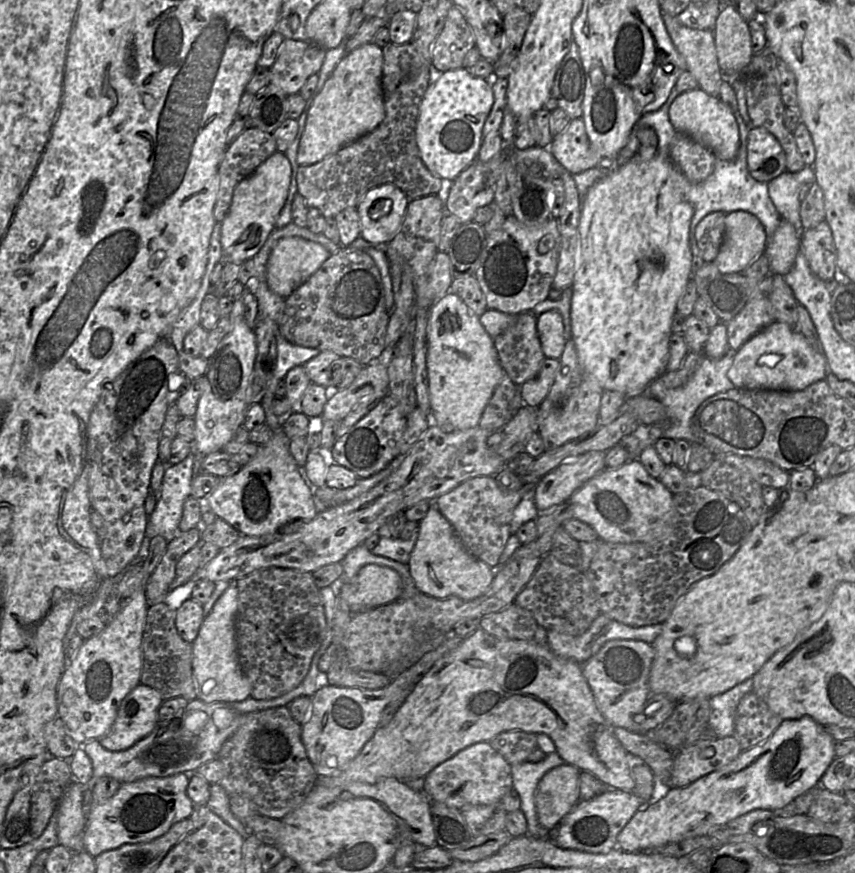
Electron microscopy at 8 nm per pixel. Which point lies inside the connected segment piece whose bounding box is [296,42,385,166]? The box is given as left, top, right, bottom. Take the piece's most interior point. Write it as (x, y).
(350, 105)

